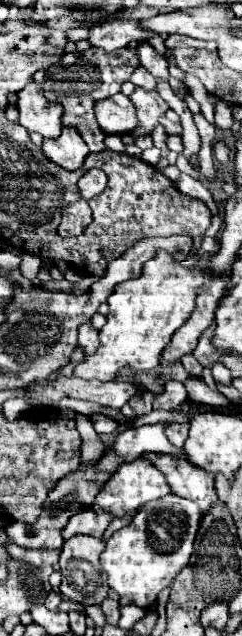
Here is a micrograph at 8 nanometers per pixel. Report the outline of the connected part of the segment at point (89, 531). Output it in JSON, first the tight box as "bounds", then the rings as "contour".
{"bounds":[63,508,113,540],"contour":[[[91,508],[79,510],[75,516],[71,516],[69,524],[63,528],[63,538],[69,540],[69,536],[77,536],[77,534],[101,538],[111,520],[113,518],[109,518],[109,514],[105,512],[95,512]]]}

